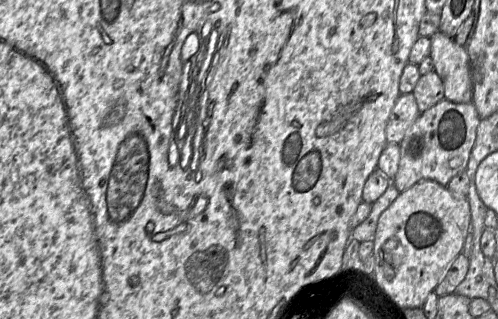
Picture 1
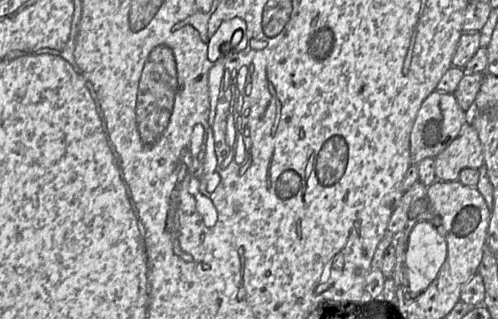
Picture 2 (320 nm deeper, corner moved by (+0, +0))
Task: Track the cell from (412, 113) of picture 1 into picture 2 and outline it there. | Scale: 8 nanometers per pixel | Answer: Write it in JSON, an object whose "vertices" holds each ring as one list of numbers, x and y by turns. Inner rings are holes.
{"vertices":[[436,90,432,92,422,102,410,133,411,165,417,165,425,158,435,158,458,137,468,122,469,114,461,109,454,94]]}

